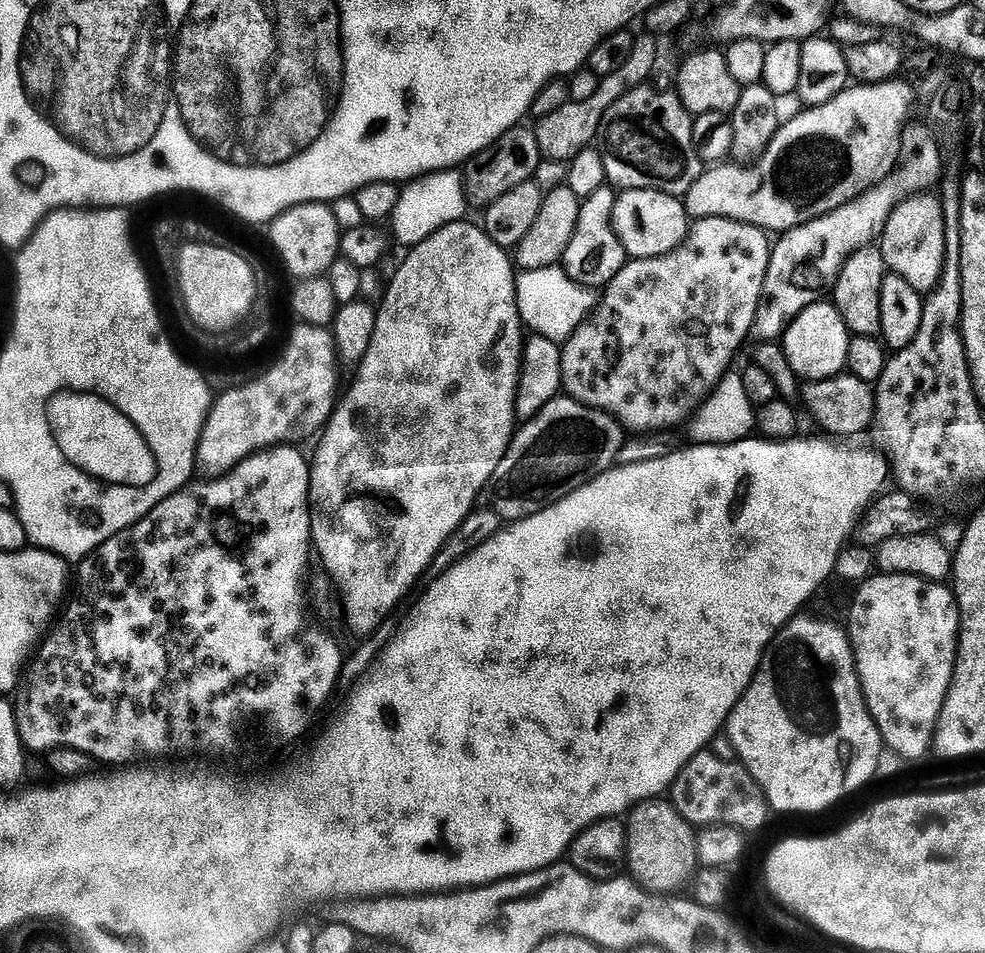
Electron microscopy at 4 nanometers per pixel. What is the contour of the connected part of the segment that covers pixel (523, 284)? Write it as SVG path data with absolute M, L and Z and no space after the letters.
M560 266L520 272L516 278L516 301L523 327L557 342L567 340L585 320L589 319L594 308L592 296L591 291L573 284Z

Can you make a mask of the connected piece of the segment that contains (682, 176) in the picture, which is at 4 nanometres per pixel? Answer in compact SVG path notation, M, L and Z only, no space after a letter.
M641 86L630 90L610 110L606 110L606 118L602 118L600 135L598 137L598 151L602 162L606 166L607 183L620 190L629 188L645 188L658 190L667 196L683 198L706 171L706 161L700 155L694 142L692 113L680 101L675 91L663 92L653 86Z

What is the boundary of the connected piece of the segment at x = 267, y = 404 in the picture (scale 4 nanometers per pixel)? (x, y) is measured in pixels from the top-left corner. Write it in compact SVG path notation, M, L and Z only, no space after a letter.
M297 323L295 327L292 333L287 333L286 339L289 342L287 355L284 360L279 360L280 364L276 364L275 372L271 372L271 376L265 376L263 380L259 380L259 384L254 384L243 392L233 392L231 396L225 396L219 408L216 408L215 414L210 414L209 421L202 430L203 445L196 448L196 463L199 471L205 472L205 477L225 476L243 460L256 455L257 452L284 446L289 442L300 442L296 440L304 440L307 436L315 437L327 425L338 402L336 394L338 357L335 341L328 328L315 328L302 323Z

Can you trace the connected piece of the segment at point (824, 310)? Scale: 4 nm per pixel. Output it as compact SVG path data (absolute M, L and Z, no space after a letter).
M817 302L794 317L783 334L782 347L790 366L801 381L828 380L845 371L849 339L848 327L842 322L835 304Z

